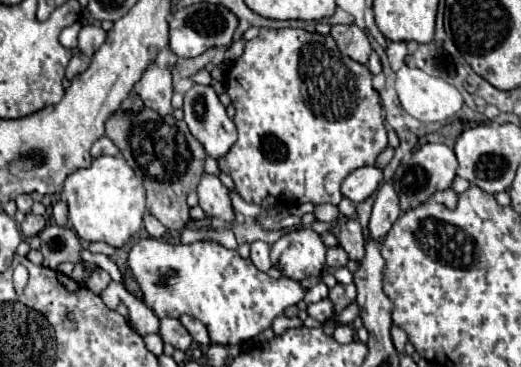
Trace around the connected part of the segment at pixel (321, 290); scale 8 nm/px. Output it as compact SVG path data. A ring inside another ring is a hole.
M319 282L317 286L313 286L313 288L309 288L307 290L307 294L305 294L305 304L313 304L313 302L319 302L319 300L323 300L323 298L327 298L329 293L329 288L323 284L323 282Z

